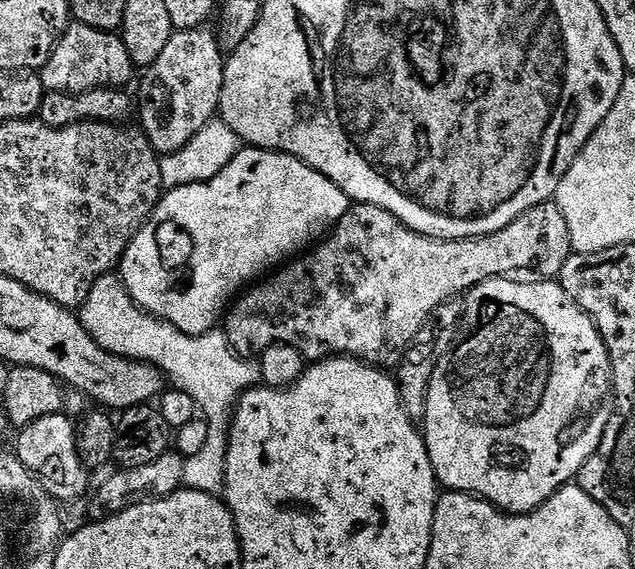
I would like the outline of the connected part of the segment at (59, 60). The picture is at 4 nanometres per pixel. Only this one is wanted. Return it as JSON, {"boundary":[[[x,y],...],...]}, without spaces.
{"boundary":[[[72,23],[56,42],[56,49],[52,52],[51,59],[44,65],[42,73],[45,90],[48,91],[55,90],[56,81],[66,80],[68,73],[72,73],[76,81],[89,81],[87,84],[92,87],[123,90],[124,84],[134,73],[134,66],[120,35]]]}

